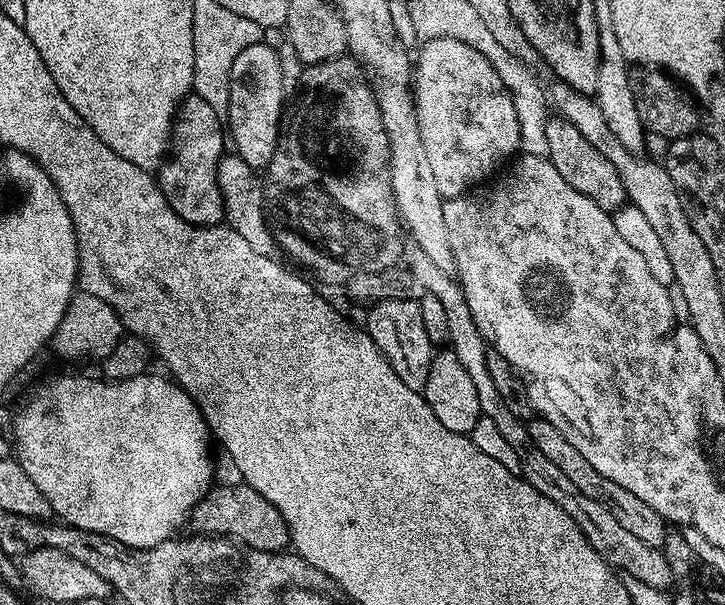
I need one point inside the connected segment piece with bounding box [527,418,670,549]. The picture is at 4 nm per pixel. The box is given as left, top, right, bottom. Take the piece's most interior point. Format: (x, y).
(643, 521)

